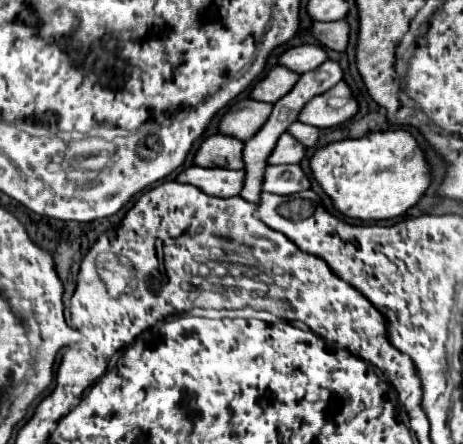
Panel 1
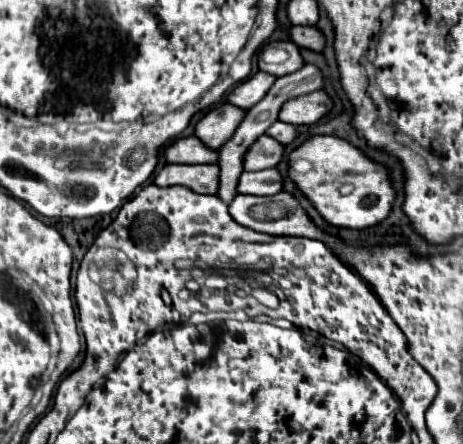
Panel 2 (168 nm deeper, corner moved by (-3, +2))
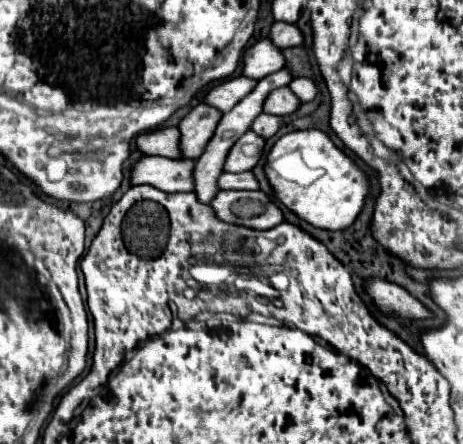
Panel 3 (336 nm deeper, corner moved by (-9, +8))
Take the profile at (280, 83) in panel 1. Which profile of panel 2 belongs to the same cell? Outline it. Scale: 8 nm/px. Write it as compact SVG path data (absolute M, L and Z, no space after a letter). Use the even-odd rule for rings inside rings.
M256 72L254 76L244 80L240 86L236 86L228 94L228 102L242 106L242 108L250 108L250 106L258 104L262 96L266 96L266 90L270 90L270 86L274 82L276 82L276 76L266 74L266 72Z

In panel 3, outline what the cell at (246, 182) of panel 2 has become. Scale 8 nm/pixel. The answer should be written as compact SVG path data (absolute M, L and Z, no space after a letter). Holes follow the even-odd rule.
M240 172L240 174L222 174L220 190L258 190L258 182L252 172Z

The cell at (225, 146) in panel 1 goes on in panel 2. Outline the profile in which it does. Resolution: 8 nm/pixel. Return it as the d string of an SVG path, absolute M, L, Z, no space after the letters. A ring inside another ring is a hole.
M190 136L174 142L164 152L164 156L172 164L216 164L220 152L206 148L206 144L200 138Z

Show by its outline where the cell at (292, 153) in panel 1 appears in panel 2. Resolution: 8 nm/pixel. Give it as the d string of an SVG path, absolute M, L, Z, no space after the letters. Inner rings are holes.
M260 136L248 150L244 158L244 170L256 172L278 166L278 162L284 156L284 144L280 144L272 136Z

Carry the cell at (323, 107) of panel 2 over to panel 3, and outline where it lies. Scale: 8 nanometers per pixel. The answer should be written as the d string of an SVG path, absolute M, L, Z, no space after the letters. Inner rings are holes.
M276 88L274 92L270 92L268 100L264 100L262 112L272 116L286 116L298 110L298 106L300 106L300 100L290 92L290 88Z

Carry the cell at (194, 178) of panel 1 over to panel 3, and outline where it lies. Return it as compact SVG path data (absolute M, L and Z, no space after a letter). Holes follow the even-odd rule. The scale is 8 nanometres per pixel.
M142 156L132 164L130 184L148 184L162 192L192 192L194 160L170 160L162 156Z

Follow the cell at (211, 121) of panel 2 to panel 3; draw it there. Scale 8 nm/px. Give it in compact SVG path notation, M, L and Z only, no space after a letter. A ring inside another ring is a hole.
M206 104L194 106L178 124L180 130L180 158L198 158L206 142L212 138L212 132L216 130L216 124L220 120L222 112L216 108L210 108Z

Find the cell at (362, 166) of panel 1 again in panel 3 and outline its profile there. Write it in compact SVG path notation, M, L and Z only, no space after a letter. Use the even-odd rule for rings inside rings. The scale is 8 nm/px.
M294 130L276 140L266 154L264 174L274 196L300 220L322 230L344 230L360 214L368 182L362 170L320 130Z

